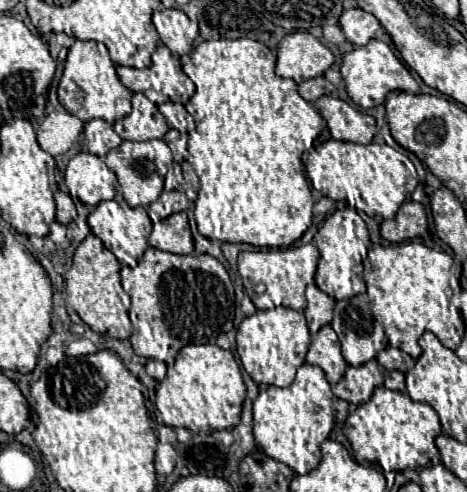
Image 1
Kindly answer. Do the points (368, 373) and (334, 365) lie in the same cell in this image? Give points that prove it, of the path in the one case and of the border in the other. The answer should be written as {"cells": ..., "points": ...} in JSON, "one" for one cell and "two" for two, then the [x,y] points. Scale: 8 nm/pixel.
{"cells":"two","points":[[331,386],[336,385],[336,383],[338,383],[338,381],[342,379],[342,377],[346,374],[346,369],[349,367],[349,365]]}

